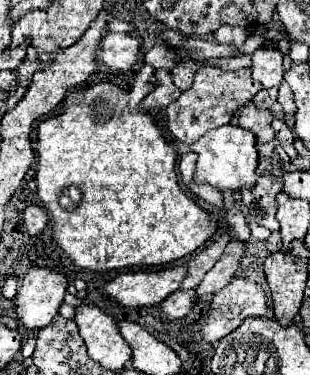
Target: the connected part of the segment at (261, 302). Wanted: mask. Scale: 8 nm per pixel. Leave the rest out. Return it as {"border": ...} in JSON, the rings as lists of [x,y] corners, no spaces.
{"border":[[[236,277],[222,291],[214,293],[206,325],[202,327],[202,337],[208,343],[216,343],[238,327],[234,319],[244,321],[248,317],[264,317],[266,309],[268,303],[264,289],[254,281]]]}

